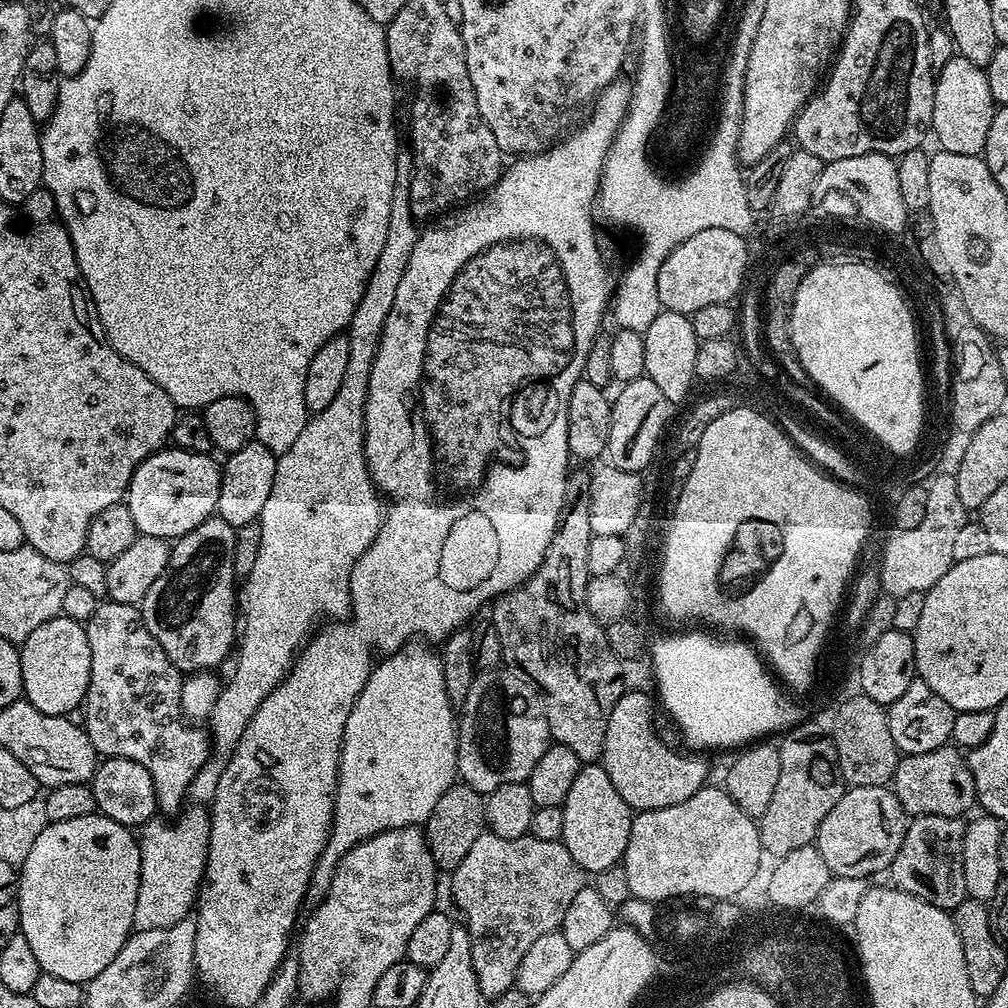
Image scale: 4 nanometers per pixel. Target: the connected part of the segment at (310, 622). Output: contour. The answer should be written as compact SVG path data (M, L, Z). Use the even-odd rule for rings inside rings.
M397 151L390 226L386 226L386 242L382 246L382 254L378 254L378 262L374 262L374 270L362 290L362 302L358 302L358 310L354 310L354 318L350 318L346 329L350 342L350 359L346 365L346 374L342 374L342 387L338 389L338 395L330 402L330 406L326 406L326 410L309 415L306 426L302 426L302 434L298 434L298 439L294 441L294 446L290 446L290 450L276 458L274 487L266 497L266 506L262 506L258 521L262 530L258 559L254 561L254 570L250 570L250 574L242 580L242 635L235 653L238 670L235 671L235 677L221 687L214 714L210 714L206 721L210 729L210 755L202 770L194 774L194 782L190 782L188 787L187 799L193 805L211 805L216 780L222 770L226 770L232 752L242 738L242 730L250 726L254 710L262 706L264 699L288 675L300 649L313 635L317 625L325 618L336 622L351 613L352 567L354 562L358 562L358 558L362 558L362 554L366 554L378 530L384 525L386 504L368 472L368 463L364 457L364 411L370 390L370 370L378 354L382 330L386 326L386 318L391 308L394 307L394 298L398 295L402 274L406 274L406 262L410 262L410 254L414 254L414 246L421 234L418 221L410 210L411 181L411 151Z

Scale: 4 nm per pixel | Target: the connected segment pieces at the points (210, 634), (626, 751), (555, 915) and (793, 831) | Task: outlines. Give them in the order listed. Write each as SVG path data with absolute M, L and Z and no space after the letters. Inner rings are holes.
M213 514L202 526L194 526L190 534L180 537L172 544L170 562L162 570L158 582L150 586L146 598L140 605L140 615L144 618L146 630L166 650L166 658L174 662L181 673L206 672L216 670L221 662L233 655L238 640L238 577L234 570L234 542L236 529L221 516Z
M625 691L618 698L614 710L610 710L610 722L606 722L606 742L602 763L614 790L634 810L645 812L662 806L674 806L686 802L690 794L709 783L708 764L703 755L679 756L660 741L652 725L652 700L644 692Z
M484 831L474 838L474 846L458 862L451 873L452 900L460 907L464 915L463 927L468 929L470 938L470 954L474 958L474 974L478 974L478 986L481 997L501 996L511 990L516 982L518 966L522 958L526 958L526 950L542 938L542 934L550 934L559 929L562 918L566 918L566 909L578 895L578 890L586 886L586 873L574 858L570 858L570 850L559 840L542 842L542 838L527 835L522 838L498 838L498 834Z
M799 726L792 728L791 731L783 737L785 739L778 744L781 756L781 770L779 771L778 786L775 787L774 796L770 801L770 806L766 812L758 819L760 830L760 846L765 853L768 852L772 858L779 858L786 854L791 854L794 850L802 850L802 846L813 843L818 834L818 826L822 826L822 818L838 806L838 798L846 790L844 775L838 766L838 754L836 747L832 744L831 735L815 732L808 726Z

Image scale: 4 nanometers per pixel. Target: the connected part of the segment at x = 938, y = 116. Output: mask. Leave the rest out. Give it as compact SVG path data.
M958 54L949 58L946 66L936 76L934 90L934 114L931 135L943 151L950 154L970 154L979 156L986 146L990 134L990 122L996 117L998 105L992 100L990 82L986 82L983 68L974 66Z

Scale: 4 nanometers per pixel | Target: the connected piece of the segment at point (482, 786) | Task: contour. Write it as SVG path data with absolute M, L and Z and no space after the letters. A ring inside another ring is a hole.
M484 670L476 675L474 682L470 686L470 694L466 694L462 707L458 712L458 735L456 738L456 771L459 779L463 783L469 784L475 792L487 794L498 790L498 786L506 786L507 784L523 784L528 779L530 770L534 770L534 766L538 766L538 758L542 758L542 754L546 754L548 745L552 740L552 735L548 729L546 722L546 714L544 713L544 701L537 689L523 675L517 674L515 671L504 672L505 670Z

